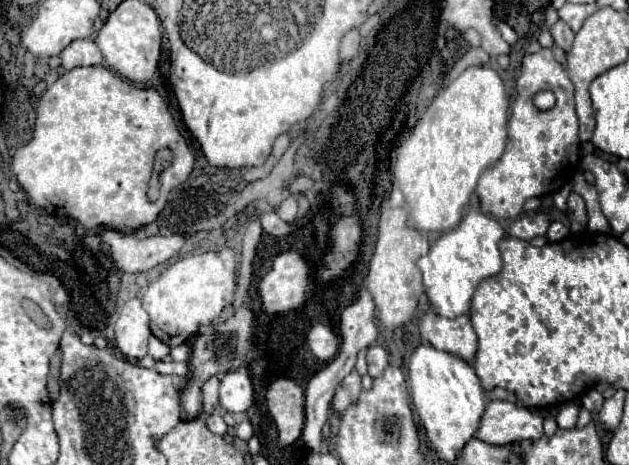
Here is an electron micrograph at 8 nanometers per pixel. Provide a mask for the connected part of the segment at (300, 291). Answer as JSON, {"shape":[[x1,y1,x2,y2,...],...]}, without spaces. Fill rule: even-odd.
{"shape":[[298,252,276,256,272,270,260,282,260,296,266,312,300,308,312,294,310,266]]}

